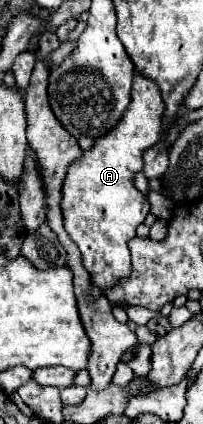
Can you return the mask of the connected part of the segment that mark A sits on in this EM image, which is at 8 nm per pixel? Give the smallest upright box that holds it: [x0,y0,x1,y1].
[60,76,164,292]

